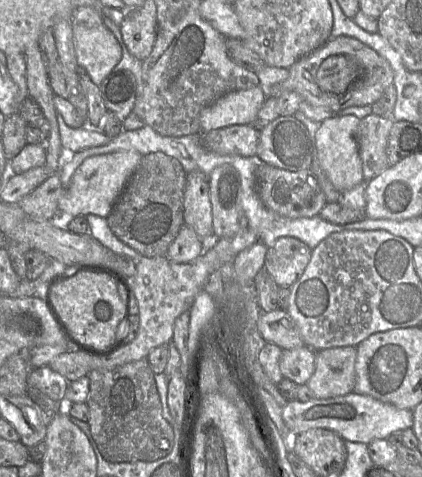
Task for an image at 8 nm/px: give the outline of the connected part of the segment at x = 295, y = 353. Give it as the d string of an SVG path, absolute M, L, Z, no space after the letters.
M308 346L284 349L279 360L283 378L304 385L315 370L316 352Z

